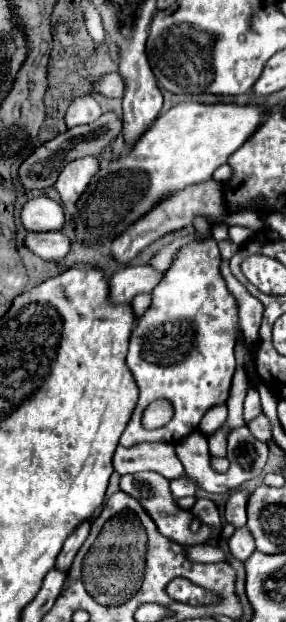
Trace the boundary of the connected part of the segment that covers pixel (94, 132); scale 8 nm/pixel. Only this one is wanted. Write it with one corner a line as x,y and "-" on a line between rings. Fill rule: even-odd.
106,111
102,113
94,123
88,125
80,125
80,127
70,127
68,131
64,131
62,135
56,135
56,139
40,145
20,167
20,181
24,187
28,189
48,189
56,183
58,175
62,173
62,169
74,161
74,159
82,159
86,155
102,155
102,151
120,135
122,131
122,119
114,113
114,111

